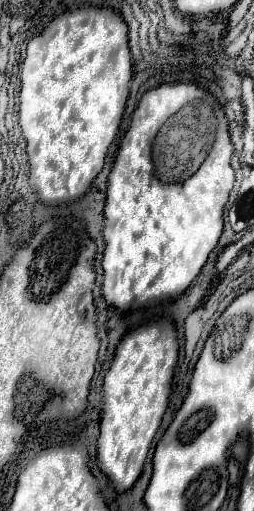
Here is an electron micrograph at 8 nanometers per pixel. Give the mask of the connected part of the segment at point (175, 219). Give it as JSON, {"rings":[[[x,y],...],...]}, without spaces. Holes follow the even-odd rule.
{"rings":[[[190,82],[160,84],[158,88],[144,92],[132,114],[130,128],[120,142],[118,156],[108,178],[104,206],[106,224],[102,232],[106,242],[102,260],[102,294],[108,304],[125,312],[138,298],[140,305],[156,299],[176,298],[192,284],[222,234],[222,214],[234,184],[234,170],[230,166],[232,152],[234,146],[228,134],[228,118],[208,92]],[[198,98],[212,102],[218,118],[216,140],[202,166],[186,182],[164,184],[154,176],[150,156],[152,142],[160,126],[174,112]]]}

